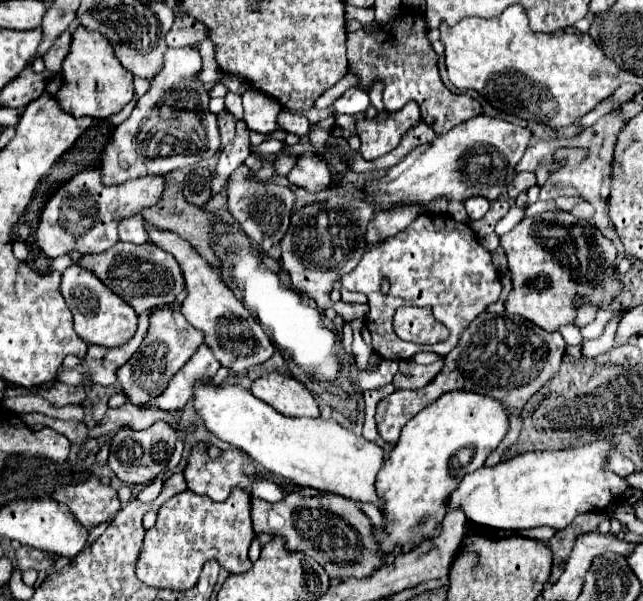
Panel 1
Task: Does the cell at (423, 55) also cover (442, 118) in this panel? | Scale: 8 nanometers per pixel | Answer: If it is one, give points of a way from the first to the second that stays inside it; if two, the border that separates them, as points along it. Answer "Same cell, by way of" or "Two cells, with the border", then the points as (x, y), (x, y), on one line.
Same cell, by way of (424, 87), (434, 98)

